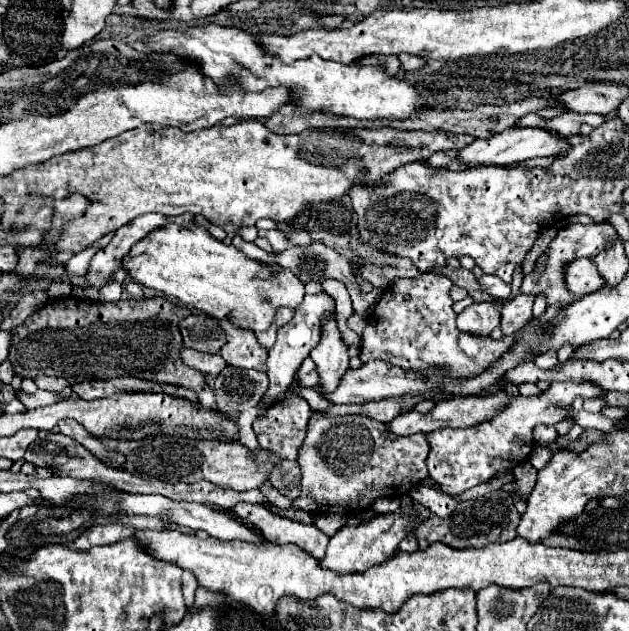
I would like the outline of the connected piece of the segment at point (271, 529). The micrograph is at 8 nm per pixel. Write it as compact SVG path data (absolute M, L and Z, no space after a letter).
M239 502L231 508L231 514L249 522L265 540L277 544L297 544L307 554L315 558L323 558L329 538L315 524L301 524L289 518L277 516L263 506L253 506L247 502Z

